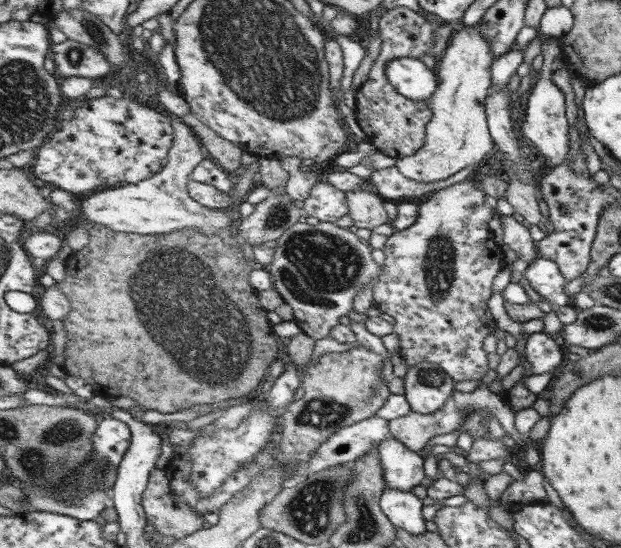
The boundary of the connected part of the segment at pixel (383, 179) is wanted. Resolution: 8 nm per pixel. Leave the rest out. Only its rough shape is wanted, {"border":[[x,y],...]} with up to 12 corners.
{"border":[[396,165],[370,176],[378,193],[389,201],[429,197],[435,191],[472,175],[467,167],[440,182],[407,177]]}

